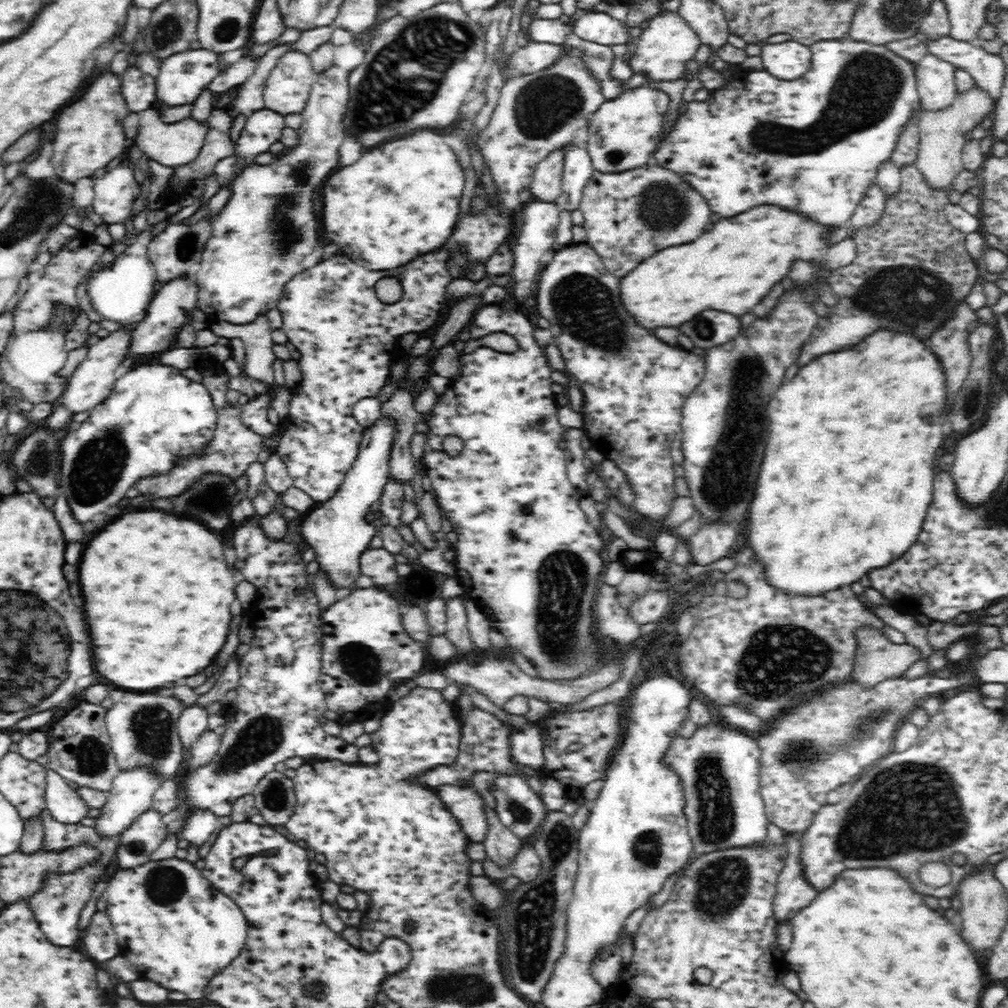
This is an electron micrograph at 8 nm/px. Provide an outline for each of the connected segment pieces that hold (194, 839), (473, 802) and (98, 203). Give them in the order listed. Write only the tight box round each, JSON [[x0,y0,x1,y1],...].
[[181,812,224,848],[435,784,490,842],[90,159,141,224]]

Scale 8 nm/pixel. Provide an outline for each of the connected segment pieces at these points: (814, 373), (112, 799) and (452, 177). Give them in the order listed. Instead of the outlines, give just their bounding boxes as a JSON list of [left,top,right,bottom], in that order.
[[746,332,946,598],[94,769,162,840],[324,130,464,270]]

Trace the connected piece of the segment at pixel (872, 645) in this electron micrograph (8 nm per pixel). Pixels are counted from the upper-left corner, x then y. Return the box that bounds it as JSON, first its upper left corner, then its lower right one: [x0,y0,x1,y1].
[851,629,921,690]

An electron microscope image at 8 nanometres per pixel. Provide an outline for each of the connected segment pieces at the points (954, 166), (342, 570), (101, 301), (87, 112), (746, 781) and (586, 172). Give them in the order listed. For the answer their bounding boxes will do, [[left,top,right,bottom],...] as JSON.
[[916,84,996,189],[299,416,395,590],[87,227,158,326],[52,72,129,185],[668,726,769,855],[555,145,595,214]]

